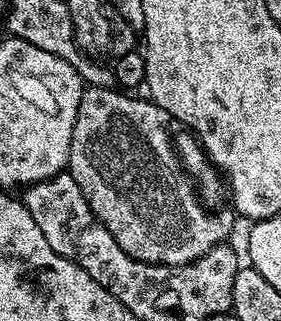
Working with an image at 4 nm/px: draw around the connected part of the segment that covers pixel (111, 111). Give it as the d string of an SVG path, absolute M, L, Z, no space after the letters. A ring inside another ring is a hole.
M91 86L91 87L88 87L86 89L86 91L84 91L83 97L81 98L81 106L79 107L79 113L77 114L77 122L73 126L73 138L71 139L71 153L69 154L69 158L67 159L67 163L69 165L69 171L71 173L71 176L77 182L77 186L81 186L81 194L83 195L83 197L85 197L87 199L87 205L89 205L89 207L91 207L92 214L94 214L94 216L96 218L98 218L99 222L105 226L105 230L109 230L109 234L113 234L113 238L117 242L117 246L121 246L121 250L125 250L125 254L129 254L130 256L132 256L132 258L134 260L142 260L143 263L145 263L145 264L164 265L164 266L168 266L171 268L175 268L178 266L186 266L189 264L193 264L193 263L202 261L204 259L204 257L207 255L207 253L213 251L214 248L220 247L220 245L222 245L224 243L224 241L226 241L223 239L225 239L226 236L229 235L231 232L230 222L227 220L222 220L222 218L219 216L215 216L215 215L219 215L219 214L212 214L210 211L208 211L208 209L206 207L204 207L204 205L201 203L201 201L197 195L196 189L193 186L181 186L181 184L183 184L183 179L185 179L185 177L187 176L187 173L173 147L172 141L169 139L169 136L168 136L168 140L167 140L167 132L165 129L163 129L163 127L165 127L166 124L169 124L168 117L166 115L164 115L164 113L162 111L160 111L160 109L158 107L156 107L156 105L154 103L148 102L146 99L144 99L145 101L134 100L134 98L131 97L134 95L124 94L122 91L119 91L119 90L116 90L117 92L110 92L109 89L103 88L103 87L104 86ZM177 186L181 186L181 188L185 188L185 202L183 202L183 204L181 204L181 206L179 206L179 208L165 208L165 190L167 190L167 192L169 192L169 188L177 188ZM185 214L187 214L187 216L189 216L189 218L197 218L197 222L201 222L201 228L191 228L191 226L195 226L195 224L187 224L187 228L183 228L183 216L185 216Z

